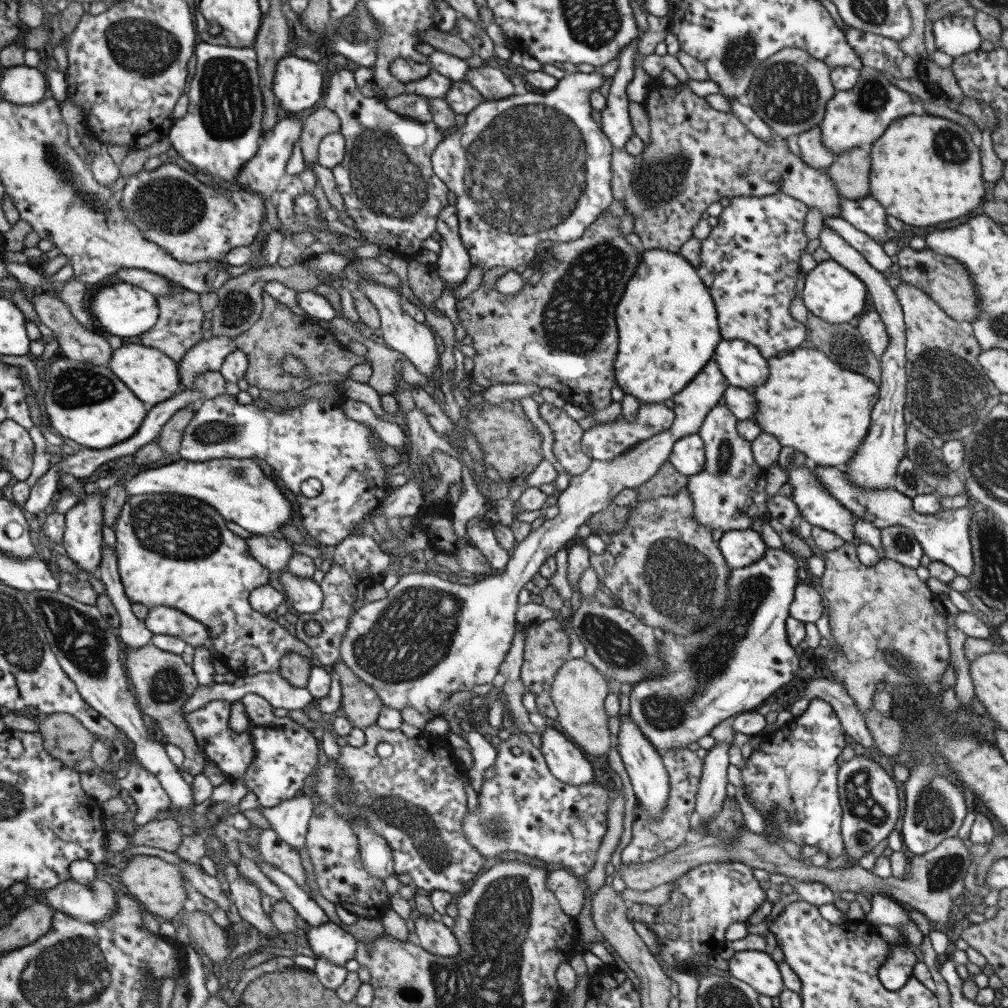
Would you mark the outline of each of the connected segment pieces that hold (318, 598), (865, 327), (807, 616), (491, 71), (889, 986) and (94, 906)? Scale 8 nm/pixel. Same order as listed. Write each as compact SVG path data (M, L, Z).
M289 569L279 571L277 580L283 588L283 596L297 614L313 614L323 604L320 587L311 578L299 578Z
M869 308L868 312L862 314L855 327L858 330L859 338L876 357L879 358L884 354L889 335L875 309Z
M800 582L794 588L792 602L788 616L805 624L815 623L825 609L825 602L821 600L818 589L813 582Z
M481 65L469 68L462 81L470 84L485 101L497 100L515 94L507 76L497 68Z
M901 943L889 945L890 951L884 963L877 969L877 974L881 986L887 990L897 990L912 976L911 970L916 963L916 957L907 945L902 946Z
M94 878L87 884L79 884L73 879L66 880L56 884L51 889L43 891L46 904L49 905L53 912L57 911L79 922L101 922L105 920L113 911L116 910L116 897L113 891L113 883L108 879Z

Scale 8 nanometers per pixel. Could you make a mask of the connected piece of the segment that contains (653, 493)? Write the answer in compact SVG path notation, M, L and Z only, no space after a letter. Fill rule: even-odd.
M665 460L649 480L635 488L635 503L645 502L658 496L673 495L685 488L687 481L688 477Z

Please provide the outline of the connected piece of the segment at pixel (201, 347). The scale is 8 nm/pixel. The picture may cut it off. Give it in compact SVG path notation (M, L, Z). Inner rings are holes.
M210 337L193 345L177 362L180 374L179 392L191 390L195 376L205 371L218 371L224 358L234 350L235 340L231 337Z

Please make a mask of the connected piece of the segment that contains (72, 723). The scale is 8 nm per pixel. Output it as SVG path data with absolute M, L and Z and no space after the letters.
M53 713L37 718L46 753L78 773L95 772L90 747L95 737L71 714Z

